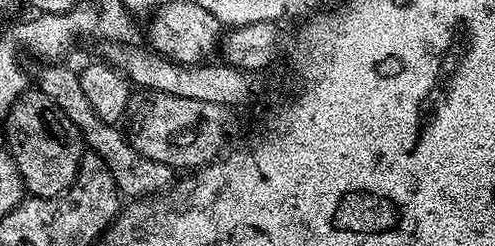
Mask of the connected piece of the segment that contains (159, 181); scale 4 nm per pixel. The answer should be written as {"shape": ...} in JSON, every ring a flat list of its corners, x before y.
{"shape":[[58,61,53,65,46,65,46,68,38,75,37,86,44,92,49,99,58,106,76,125,76,129,82,135,83,144,93,154,99,155,108,165,112,177,116,181,119,192,126,197,153,197,169,188,175,182,175,168,168,165,160,165,160,161,152,161,148,157,140,154,125,134,122,135,113,123,105,123,92,109,88,102,88,96,84,93,84,88,80,86,80,77,75,68,65,67,65,62]]}

